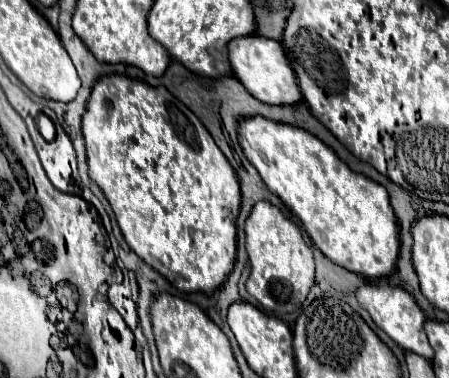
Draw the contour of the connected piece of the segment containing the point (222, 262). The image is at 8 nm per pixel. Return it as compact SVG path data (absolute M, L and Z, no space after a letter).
M107 75L101 77L93 91L91 97L87 101L87 111L83 115L83 137L85 137L85 147L87 147L87 165L89 165L89 177L93 183L99 185L99 189L105 193L115 219L123 231L125 241L129 243L129 247L153 269L157 269L165 279L169 279L179 291L185 293L195 293L195 291L203 291L207 295L211 295L231 273L233 263L235 263L235 251L237 251L237 229L235 229L235 219L239 213L239 203L241 203L241 193L239 193L239 181L237 175L233 171L233 167L229 165L227 157L217 149L213 137L209 135L209 131L203 127L203 123L195 117L195 113L191 109L187 109L177 97L173 97L165 87L149 87L143 81L135 81L129 79L125 75Z

